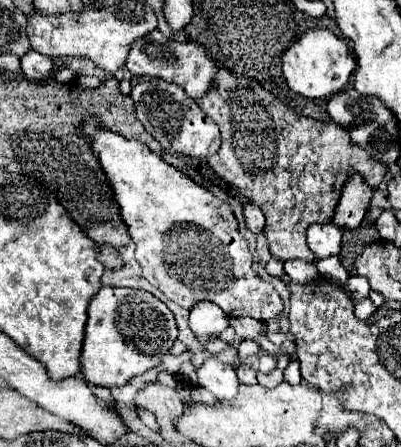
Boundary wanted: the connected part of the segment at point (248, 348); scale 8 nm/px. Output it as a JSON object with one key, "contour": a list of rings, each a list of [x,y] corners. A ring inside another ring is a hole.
{"contour":[[[243,341],[243,343],[237,347],[237,351],[239,351],[239,355],[237,355],[237,361],[233,363],[233,367],[235,367],[235,369],[241,365],[241,361],[243,361],[245,357],[259,353],[259,345],[257,345],[257,343],[253,343],[253,341]]]}

